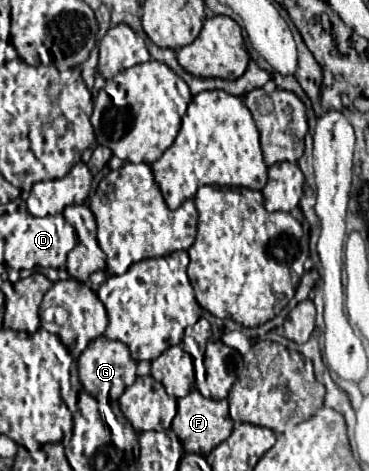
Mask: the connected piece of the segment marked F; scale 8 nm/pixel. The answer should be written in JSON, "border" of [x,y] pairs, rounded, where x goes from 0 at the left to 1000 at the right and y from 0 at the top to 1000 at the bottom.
{"border":[[[523,826],[496,847],[480,847],[480,881],[469,890],[463,911],[474,915],[474,924],[485,924],[485,936],[496,941],[501,958],[561,966],[626,924],[631,890],[621,885],[621,860],[610,847],[599,847],[599,851],[561,847],[534,826]]]}

